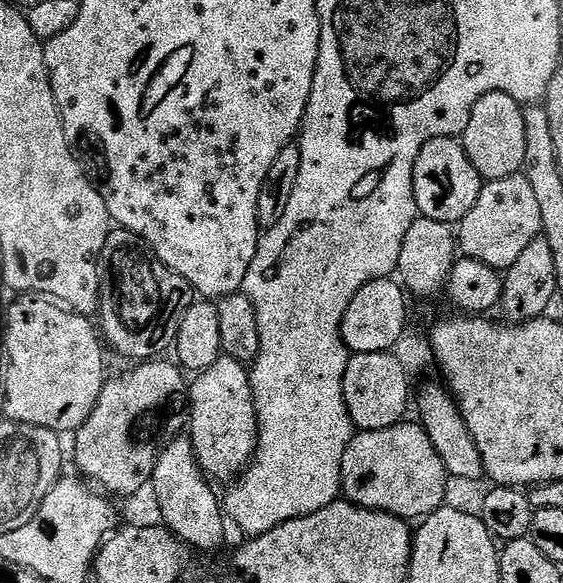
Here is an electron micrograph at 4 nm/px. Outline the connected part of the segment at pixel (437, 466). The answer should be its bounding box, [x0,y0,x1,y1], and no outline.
[341,421,451,521]

